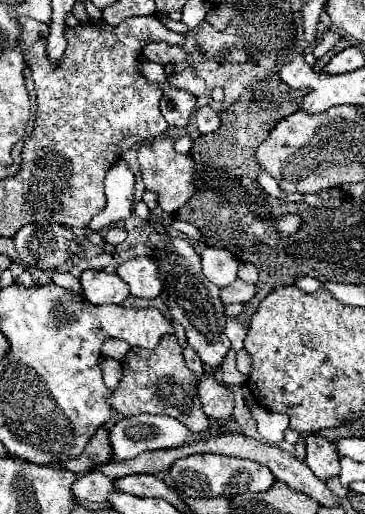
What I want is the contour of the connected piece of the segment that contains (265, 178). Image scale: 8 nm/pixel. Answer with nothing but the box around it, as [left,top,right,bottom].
[258,170,304,202]

